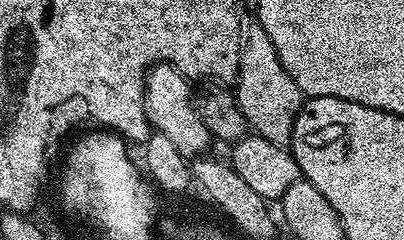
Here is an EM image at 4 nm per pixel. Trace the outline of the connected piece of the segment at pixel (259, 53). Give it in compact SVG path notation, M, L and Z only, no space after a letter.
M258 20L246 27L239 57L239 76L233 89L241 112L245 112L248 127L272 144L290 147L293 124L297 120L297 112L301 112L305 95L297 84L293 84L293 76L285 72L285 64L281 64L281 56L277 56L273 40L269 40Z

